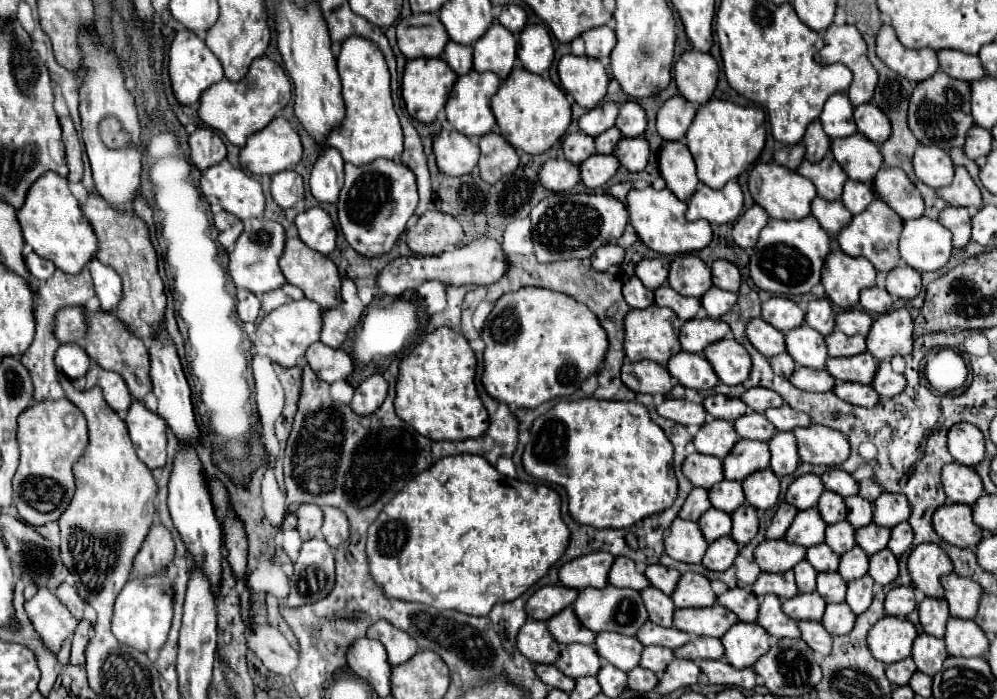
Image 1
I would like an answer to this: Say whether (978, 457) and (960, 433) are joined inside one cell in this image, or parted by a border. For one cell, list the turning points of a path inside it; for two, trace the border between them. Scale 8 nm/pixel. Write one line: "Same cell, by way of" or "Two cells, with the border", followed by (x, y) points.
Same cell, by way of (967, 446)

